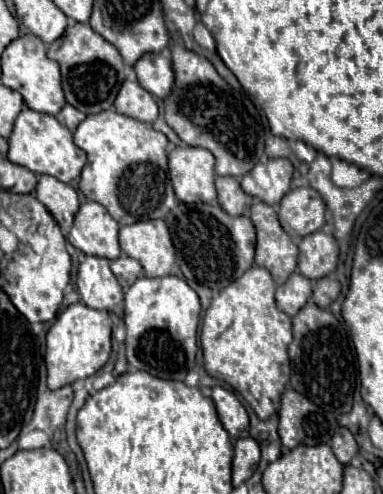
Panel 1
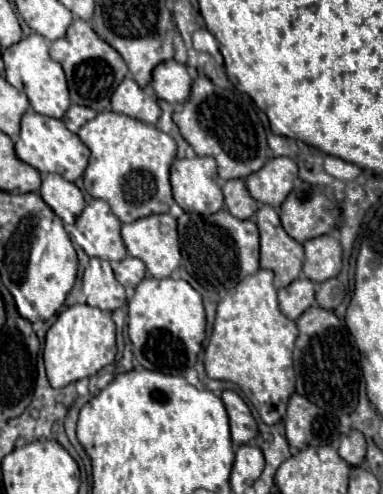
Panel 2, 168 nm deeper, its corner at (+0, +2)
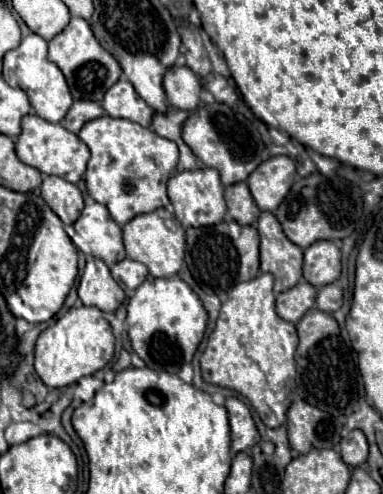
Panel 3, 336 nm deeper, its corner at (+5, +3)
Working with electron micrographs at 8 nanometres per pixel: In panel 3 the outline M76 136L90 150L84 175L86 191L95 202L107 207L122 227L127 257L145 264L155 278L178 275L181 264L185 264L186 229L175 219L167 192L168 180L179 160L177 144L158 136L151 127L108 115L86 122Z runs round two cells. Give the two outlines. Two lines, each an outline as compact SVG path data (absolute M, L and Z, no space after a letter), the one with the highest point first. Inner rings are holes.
M108 115L86 122L76 136L90 150L90 159L84 175L87 184L86 191L95 202L107 207L111 217L119 226L123 227L135 216L154 212L159 208L171 208L167 183L170 176L176 172L180 155L175 142L158 136L151 127L141 126L141 124L136 124L131 120L124 120L124 118L112 118Z
M159 208L154 212L135 216L122 227L122 235L127 257L136 262L142 262L147 266L149 274L155 278L167 278L178 275L183 258L186 256L186 229L175 219L171 208Z

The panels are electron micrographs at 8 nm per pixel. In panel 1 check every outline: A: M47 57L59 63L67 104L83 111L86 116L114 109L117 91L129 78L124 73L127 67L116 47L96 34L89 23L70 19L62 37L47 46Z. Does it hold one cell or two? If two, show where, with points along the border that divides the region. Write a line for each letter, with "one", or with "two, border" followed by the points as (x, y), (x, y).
A: one

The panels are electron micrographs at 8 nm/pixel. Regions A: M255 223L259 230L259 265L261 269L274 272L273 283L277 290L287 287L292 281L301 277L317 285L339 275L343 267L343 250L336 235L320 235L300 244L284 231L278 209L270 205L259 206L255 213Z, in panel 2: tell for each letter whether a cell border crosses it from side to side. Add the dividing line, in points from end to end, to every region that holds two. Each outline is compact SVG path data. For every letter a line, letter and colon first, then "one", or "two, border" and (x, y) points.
A: two, border (303, 244), (302, 260), (302, 276)

